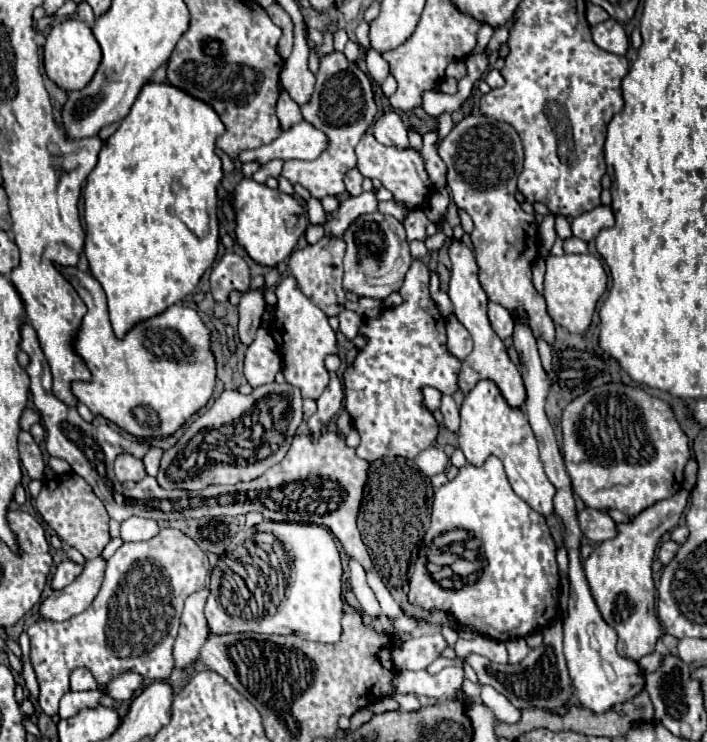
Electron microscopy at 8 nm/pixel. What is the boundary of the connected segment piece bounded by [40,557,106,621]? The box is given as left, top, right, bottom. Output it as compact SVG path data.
M96 557L84 563L82 573L64 589L54 591L48 599L44 599L40 607L40 617L50 621L66 621L92 605L96 599L102 579L106 571L106 559Z

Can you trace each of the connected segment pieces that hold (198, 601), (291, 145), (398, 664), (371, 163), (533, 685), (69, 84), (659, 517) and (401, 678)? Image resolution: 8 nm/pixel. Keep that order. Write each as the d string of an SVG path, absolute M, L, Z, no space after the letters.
M208 589L196 591L186 599L182 625L178 631L178 639L174 643L174 661L176 669L188 669L198 661L200 647L208 637L208 623L204 617L204 603L208 597Z
M306 121L292 125L290 129L282 131L280 137L276 137L272 143L262 145L252 151L242 151L238 155L238 161L256 161L256 163L268 163L272 159L302 159L302 161L312 161L316 159L322 151L328 139L324 133L318 129L312 129Z
M436 631L432 635L412 637L400 645L394 645L390 649L390 657L396 669L426 669L426 665L440 657L442 649L446 649L446 641L440 631Z
M367 132L356 146L357 168L364 177L370 179L380 179L382 185L394 193L396 201L406 203L410 209L422 207L424 199L428 203L430 193L432 191L432 183L428 179L428 173L424 169L424 159L420 157L418 151L414 149L406 149L406 151L398 151L392 149L392 146L385 146L379 143L371 132Z
M554 619L548 627L542 629L542 637L544 641L536 649L532 649L526 655L526 659L518 665L492 663L476 653L468 655L466 661L476 671L480 685L492 685L496 691L504 693L508 701L512 701L512 705L516 705L518 709L546 707L546 709L556 709L556 713L564 713L564 703L568 701L568 697L574 699L574 689L568 677L566 659L562 655L562 621Z
M68 19L54 25L44 43L44 67L48 77L64 91L84 89L92 81L98 65L102 61L102 49L92 33L92 29L78 19Z
M682 489L670 499L658 501L644 513L634 517L630 525L618 525L620 533L612 541L600 543L598 549L584 561L584 573L592 591L592 597L604 617L604 621L618 633L620 657L640 661L644 655L654 653L656 641L660 639L660 623L654 613L654 581L652 561L660 537L678 525L680 515L688 501L688 491Z
M446 667L436 675L430 675L426 671L402 671L396 673L392 681L390 697L400 695L426 695L434 699L442 697L454 697L456 689L464 681L464 671L460 667Z

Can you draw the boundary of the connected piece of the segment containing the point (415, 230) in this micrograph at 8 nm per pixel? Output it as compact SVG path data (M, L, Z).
M418 209L418 211L412 211L406 219L404 219L404 229L406 229L406 239L408 239L408 243L410 241L414 241L414 239L420 239L420 241L424 241L426 239L426 225L428 225L430 221L428 221L428 217Z

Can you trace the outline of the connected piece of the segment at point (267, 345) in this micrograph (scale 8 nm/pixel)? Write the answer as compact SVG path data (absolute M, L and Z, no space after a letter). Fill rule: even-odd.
M260 327L258 329L258 335L256 335L256 341L248 347L246 351L246 359L244 359L244 375L248 379L248 383L252 387L260 387L260 385L266 385L266 383L272 383L274 381L274 375L280 371L280 355L278 355L278 347L276 347L276 341L272 339L270 331Z

